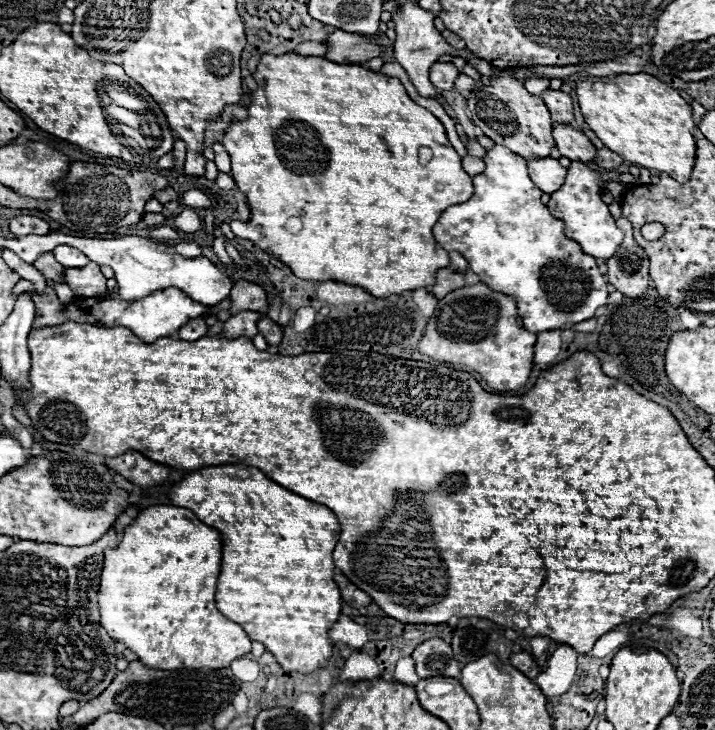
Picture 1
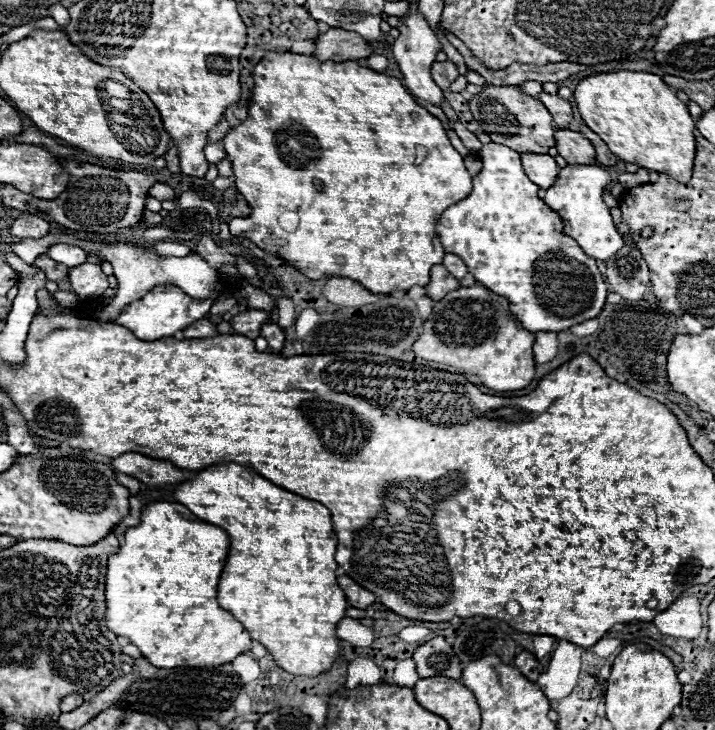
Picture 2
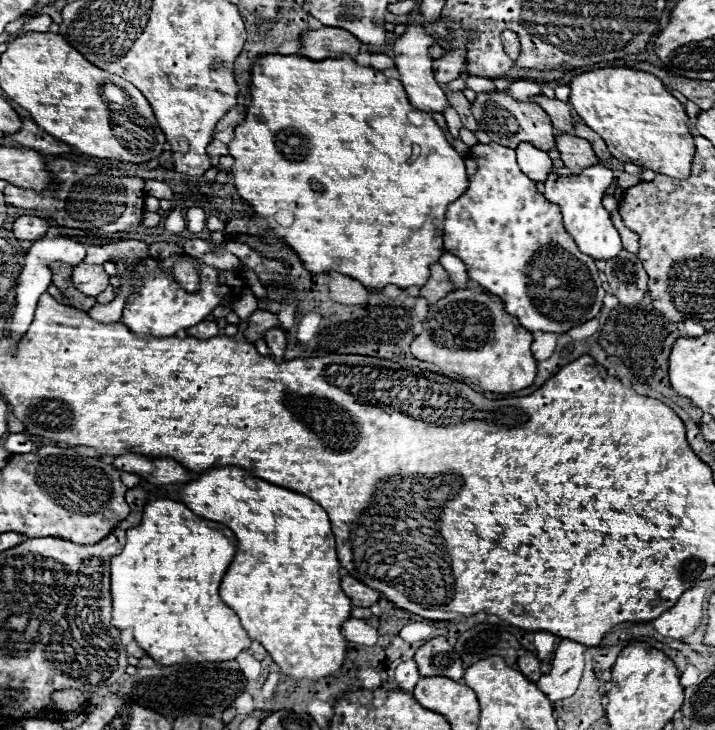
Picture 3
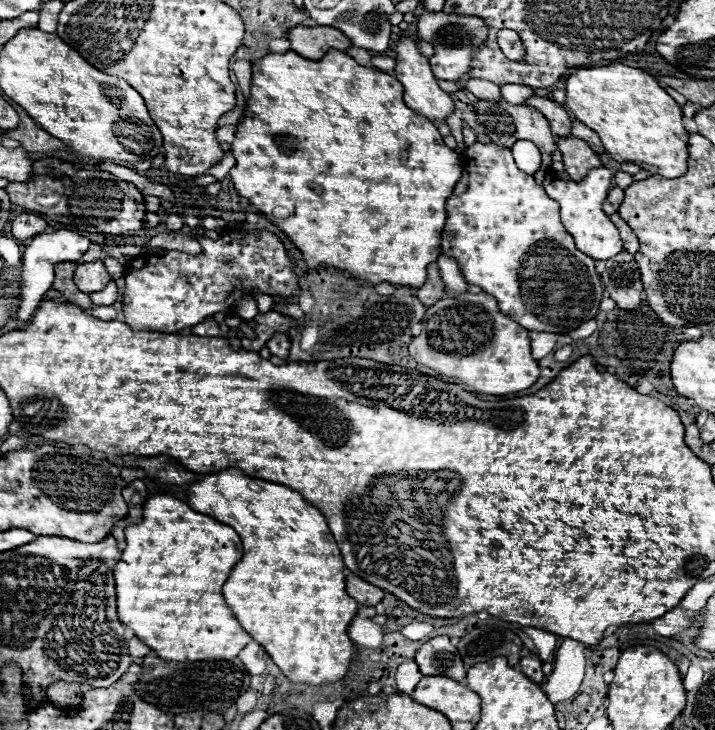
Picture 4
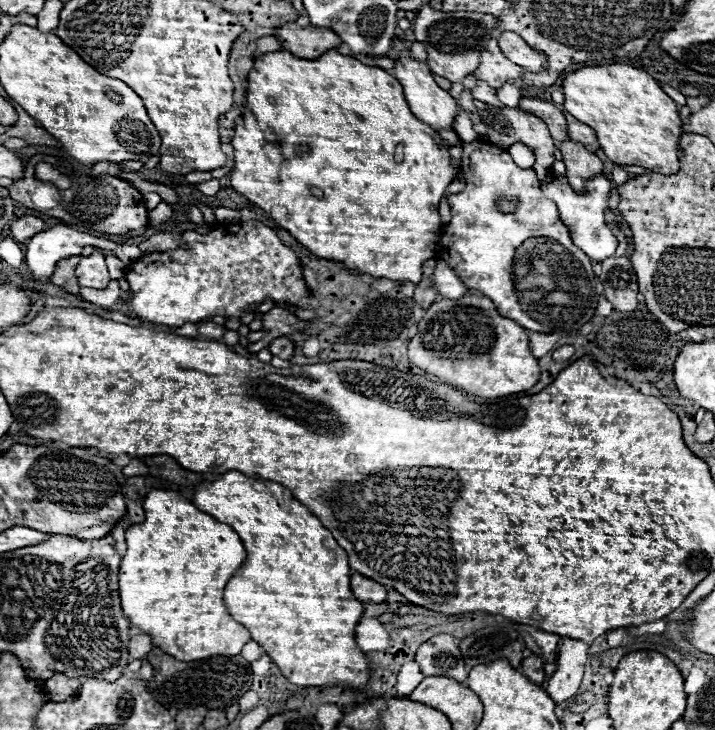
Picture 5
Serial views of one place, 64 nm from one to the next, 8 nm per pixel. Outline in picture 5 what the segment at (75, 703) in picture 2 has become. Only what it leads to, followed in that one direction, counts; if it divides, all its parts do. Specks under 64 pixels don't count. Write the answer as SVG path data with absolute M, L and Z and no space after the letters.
M54 674L48 682L44 682L44 690L54 702L62 702L78 696L80 678L66 678L64 674Z

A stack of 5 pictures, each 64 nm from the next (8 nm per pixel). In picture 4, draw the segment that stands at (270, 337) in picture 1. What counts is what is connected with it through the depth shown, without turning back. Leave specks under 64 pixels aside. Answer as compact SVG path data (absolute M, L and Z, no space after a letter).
M276 332L268 342L266 342L268 350L272 352L272 356L278 356L278 358L286 358L288 352L290 352L290 340L284 332Z

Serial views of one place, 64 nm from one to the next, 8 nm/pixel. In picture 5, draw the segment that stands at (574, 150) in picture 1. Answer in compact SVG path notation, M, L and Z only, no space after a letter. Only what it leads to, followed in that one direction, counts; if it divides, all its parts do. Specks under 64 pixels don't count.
M564 140L560 144L560 152L564 154L566 176L574 190L582 190L584 188L582 184L586 184L590 176L602 172L602 160L596 154L588 152L584 144L574 144L572 140Z

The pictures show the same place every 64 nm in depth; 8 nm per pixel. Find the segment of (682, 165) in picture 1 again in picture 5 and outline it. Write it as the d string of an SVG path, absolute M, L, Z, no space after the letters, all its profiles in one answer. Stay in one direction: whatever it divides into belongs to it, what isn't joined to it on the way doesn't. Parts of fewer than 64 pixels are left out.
M608 64L608 66L586 66L564 78L564 108L576 120L594 128L600 148L614 164L642 166L658 174L674 174L680 170L678 150L682 136L682 120L676 108L676 102L658 86L658 82L644 70L626 66L626 64Z

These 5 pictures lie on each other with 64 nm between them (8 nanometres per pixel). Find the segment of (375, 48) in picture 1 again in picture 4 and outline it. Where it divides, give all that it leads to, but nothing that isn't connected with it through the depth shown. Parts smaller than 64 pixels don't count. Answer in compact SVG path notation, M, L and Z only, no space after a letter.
M296 26L290 30L288 36L292 50L304 58L318 60L330 50L348 50L352 48L348 36L342 36L338 28L306 28L306 26Z

